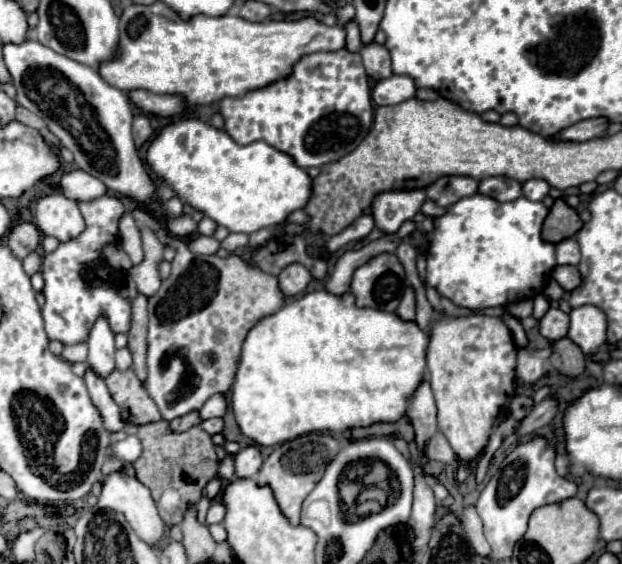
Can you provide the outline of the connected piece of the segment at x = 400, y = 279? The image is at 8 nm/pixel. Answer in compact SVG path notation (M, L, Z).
M392 252L378 254L356 268L350 290L360 308L394 312L406 290L404 266Z

